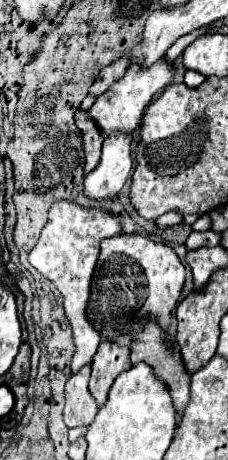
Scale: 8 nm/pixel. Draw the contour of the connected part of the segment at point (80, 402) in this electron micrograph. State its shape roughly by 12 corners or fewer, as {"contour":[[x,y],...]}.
{"contour":[[91,366],[67,380],[65,424],[89,426],[99,410],[87,388]]}

